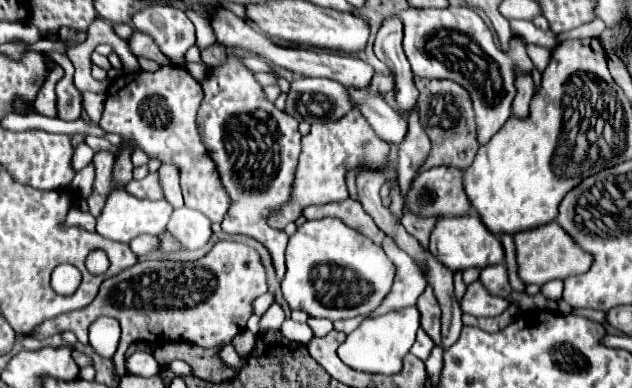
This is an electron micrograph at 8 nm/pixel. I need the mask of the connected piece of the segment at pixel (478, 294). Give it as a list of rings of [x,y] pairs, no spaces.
[[[474,281],[468,285],[464,297],[462,297],[462,311],[472,313],[472,315],[500,315],[502,311],[508,309],[510,301],[498,295],[492,295],[486,291],[486,287],[480,281]]]

